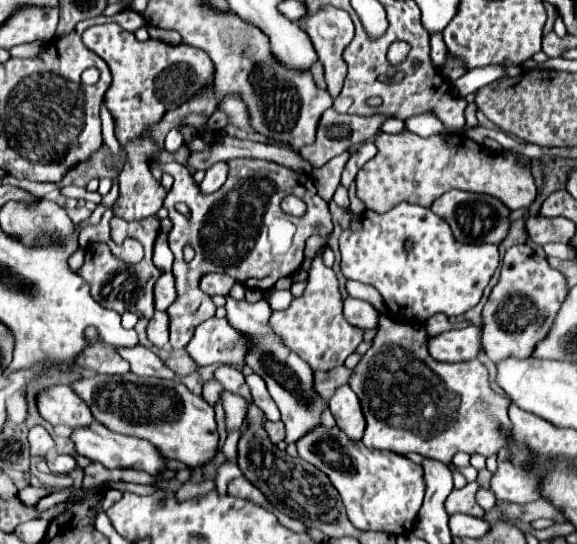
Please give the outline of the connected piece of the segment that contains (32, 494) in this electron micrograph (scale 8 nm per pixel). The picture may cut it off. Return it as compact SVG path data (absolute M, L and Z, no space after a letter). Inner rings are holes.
M29 485L19 491L19 497L23 499L23 503L31 503L31 505L33 505L33 503L37 503L39 499L51 495L53 491L55 491L55 489L49 489L49 487L33 487Z

